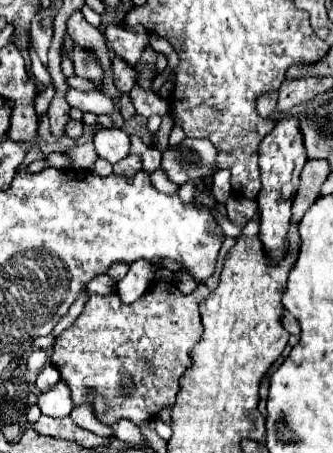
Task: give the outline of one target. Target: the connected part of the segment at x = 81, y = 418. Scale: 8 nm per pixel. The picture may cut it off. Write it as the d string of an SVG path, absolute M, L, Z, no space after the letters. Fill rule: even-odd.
M83 403L83 407L73 407L73 411L69 413L69 417L79 425L79 427L83 427L83 429L89 429L89 431L93 431L95 435L101 435L101 437L113 437L113 429L111 427L107 427L107 425L103 425L103 423L99 423L97 419L95 419L95 415L93 415L93 411L91 411L91 403Z

